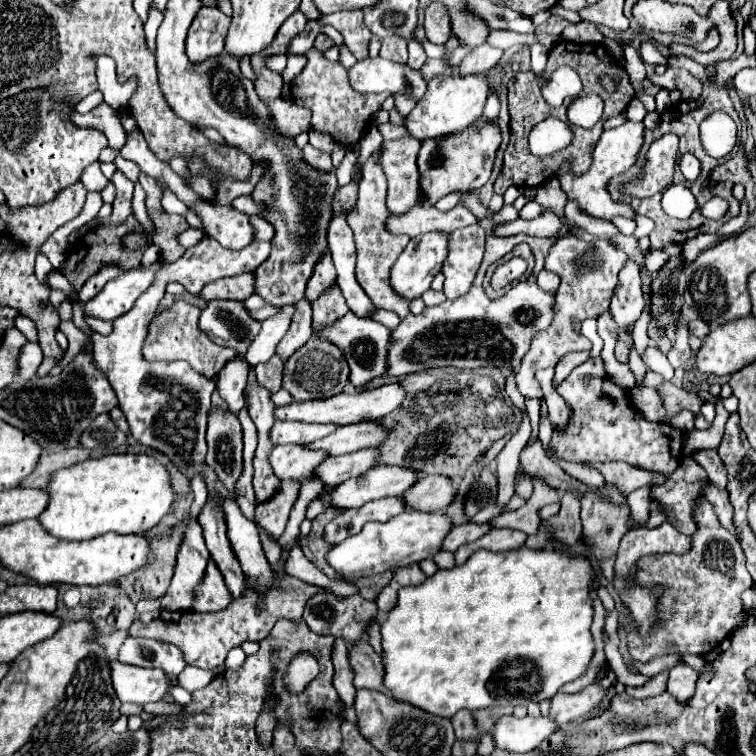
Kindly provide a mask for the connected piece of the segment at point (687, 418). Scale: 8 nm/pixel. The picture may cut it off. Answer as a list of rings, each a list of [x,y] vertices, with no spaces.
[[[682,409],[672,417],[670,423],[674,423],[674,427],[678,427],[682,431],[692,431],[694,429],[694,419],[696,419],[696,413],[692,413],[688,409]]]

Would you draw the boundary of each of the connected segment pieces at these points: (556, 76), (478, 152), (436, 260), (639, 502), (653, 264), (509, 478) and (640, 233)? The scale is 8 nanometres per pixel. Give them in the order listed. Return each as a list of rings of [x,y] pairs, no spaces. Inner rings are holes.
[[[572,67],[556,69],[542,89],[544,101],[552,107],[560,107],[566,99],[576,99],[578,95],[582,95],[582,81]]]
[[[480,117],[468,131],[460,131],[460,135],[444,135],[444,139],[426,139],[418,153],[418,171],[420,185],[430,205],[434,205],[440,197],[452,191],[474,191],[480,189],[492,173],[496,151],[502,143],[502,131],[496,121],[488,121]]]
[[[434,231],[410,239],[392,267],[390,283],[394,291],[406,299],[420,297],[430,289],[436,273],[442,271],[444,259],[448,257],[448,233]]]
[[[646,485],[631,492],[627,496],[628,505],[630,505],[630,523],[632,529],[644,527],[649,515],[649,490],[652,485]]]
[[[650,251],[646,253],[646,265],[650,271],[660,271],[660,267],[664,267],[668,261],[668,255],[664,251]]]
[[[528,417],[522,419],[518,433],[506,443],[506,447],[496,457],[498,461],[498,503],[506,505],[510,497],[514,495],[514,475],[520,465],[520,453],[526,447],[526,441],[530,437],[530,421]]]
[[[638,215],[638,219],[634,219],[634,221],[636,221],[634,236],[637,240],[645,235],[648,235],[648,233],[653,231],[656,226],[652,219],[642,215]]]

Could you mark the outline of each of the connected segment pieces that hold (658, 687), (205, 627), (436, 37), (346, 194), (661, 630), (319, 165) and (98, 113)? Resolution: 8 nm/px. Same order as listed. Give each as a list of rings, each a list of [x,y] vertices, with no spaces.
[[[668,671],[658,673],[656,677],[652,677],[648,683],[641,687],[627,686],[625,692],[634,699],[644,699],[648,697],[656,697],[666,691],[668,681]]]
[[[272,571],[272,575],[274,575],[272,591],[268,591],[268,595],[264,595],[264,599],[256,599],[256,595],[252,595],[252,585],[246,581],[246,583],[244,583],[244,595],[242,595],[240,599],[234,599],[234,601],[230,603],[230,607],[228,607],[228,609],[224,609],[224,611],[220,611],[220,613],[198,613],[198,611],[186,611],[186,613],[170,613],[170,615],[166,615],[166,613],[158,611],[158,617],[150,617],[150,613],[140,613],[140,615],[138,615],[138,619],[136,619],[136,621],[130,625],[130,635],[132,635],[132,637],[146,637],[146,639],[158,639],[158,641],[174,643],[174,645],[178,645],[178,647],[184,651],[188,665],[202,667],[202,669],[216,669],[218,665],[222,665],[222,663],[224,663],[224,659],[226,659],[226,653],[228,653],[230,649],[234,649],[234,647],[242,645],[244,641],[260,641],[260,639],[264,639],[264,637],[270,633],[270,629],[274,627],[274,623],[276,623],[276,619],[278,619],[278,617],[280,617],[280,619],[302,619],[302,611],[304,611],[304,605],[306,605],[308,597],[312,597],[314,593],[318,593],[318,591],[320,591],[320,587],[314,587],[314,585],[302,583],[300,579],[296,579],[296,577],[290,577],[290,575],[286,575],[286,573],[282,573],[282,575],[276,575],[276,573]]]
[[[434,1],[426,7],[424,29],[426,29],[428,41],[432,41],[432,43],[446,43],[450,39],[450,35],[452,35],[450,15],[448,15],[448,9],[442,7],[442,3]]]
[[[352,179],[346,187],[340,187],[340,191],[336,191],[336,199],[332,201],[332,213],[336,215],[348,215],[352,211],[352,207],[356,205],[358,199],[358,183]]]
[[[706,499],[696,503],[694,519],[698,529],[692,535],[692,547],[688,553],[652,555],[638,561],[638,583],[664,585],[666,591],[658,603],[660,623],[646,639],[636,633],[632,617],[626,615],[628,651],[636,661],[646,663],[664,653],[706,655],[718,649],[720,643],[732,635],[736,625],[746,619],[746,609],[740,595],[754,583],[748,575],[740,541],[718,523],[712,505]]]
[[[309,143],[303,150],[302,159],[304,159],[310,167],[316,167],[316,169],[320,169],[320,171],[334,171],[331,155],[320,152],[313,148]]]
[[[102,101],[90,113],[80,114],[74,110],[71,119],[78,127],[100,129],[108,139],[108,147],[120,152],[124,145],[124,131],[120,125],[120,115],[106,101]]]

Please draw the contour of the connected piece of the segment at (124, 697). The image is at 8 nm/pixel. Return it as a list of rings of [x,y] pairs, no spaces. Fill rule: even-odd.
[[[110,661],[112,683],[120,701],[146,705],[160,701],[170,691],[170,679],[158,667],[134,667]]]

